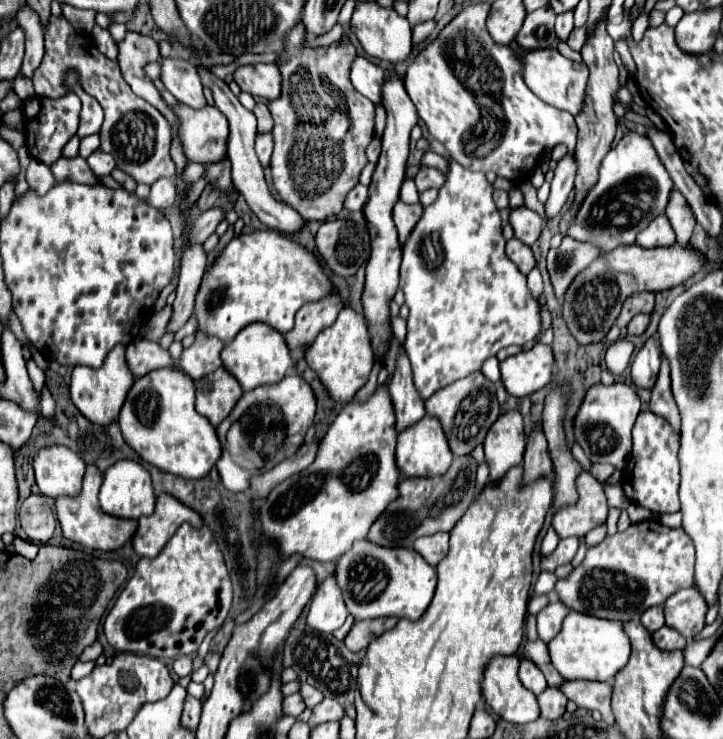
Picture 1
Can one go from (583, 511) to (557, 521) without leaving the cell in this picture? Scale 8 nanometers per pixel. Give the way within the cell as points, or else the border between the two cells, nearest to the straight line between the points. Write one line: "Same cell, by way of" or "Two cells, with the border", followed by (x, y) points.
Same cell, by way of (569, 517)

